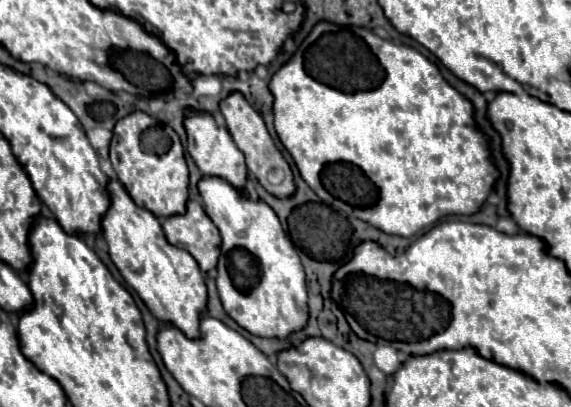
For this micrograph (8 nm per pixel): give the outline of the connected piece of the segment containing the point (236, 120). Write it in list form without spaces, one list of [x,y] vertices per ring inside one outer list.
[[[240,91],[228,93],[228,97],[220,101],[220,111],[222,111],[224,119],[226,119],[226,127],[228,127],[230,135],[232,135],[232,139],[234,139],[234,143],[238,145],[238,149],[246,157],[248,171],[274,197],[290,197],[294,193],[294,189],[296,189],[294,181],[292,181],[290,165],[286,163],[286,159],[282,157],[282,153],[276,149],[270,133],[266,131],[266,125],[264,125],[264,119],[260,117],[260,113],[252,109],[252,105],[244,99],[244,95]]]

